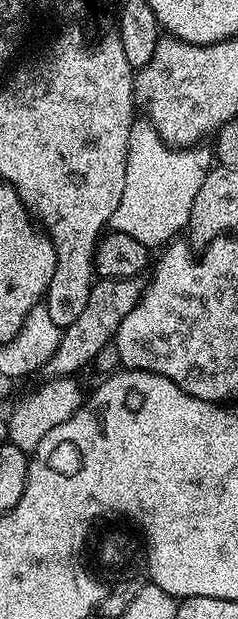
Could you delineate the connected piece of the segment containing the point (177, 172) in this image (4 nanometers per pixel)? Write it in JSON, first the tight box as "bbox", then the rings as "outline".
{"bbox":[110,117,213,248],"outline":[[[138,117],[131,124],[129,134],[129,150],[126,151],[124,191],[117,208],[113,212],[110,229],[114,232],[129,234],[148,248],[160,247],[174,239],[180,233],[191,216],[193,201],[201,190],[213,164],[212,151],[204,145],[192,145],[189,148],[177,148],[164,143],[154,126],[146,117]]]}

